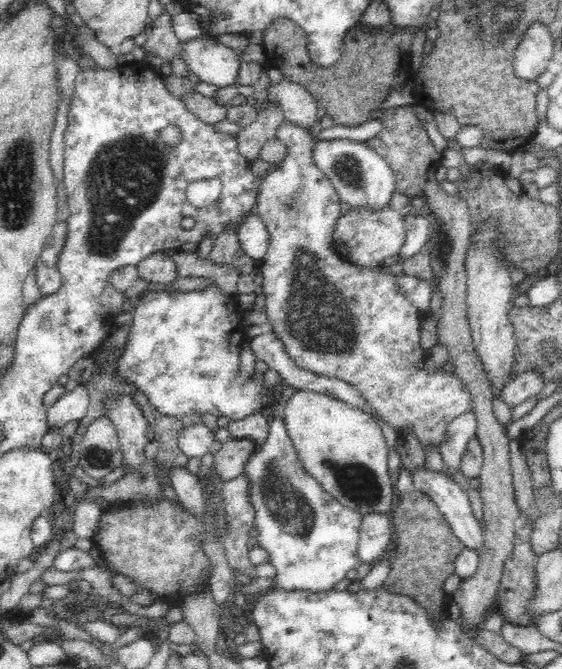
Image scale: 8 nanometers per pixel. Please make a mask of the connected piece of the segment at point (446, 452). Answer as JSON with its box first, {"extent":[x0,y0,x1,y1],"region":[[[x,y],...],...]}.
{"extent":[440,411,477,478],"region":[[[470,411],[460,416],[456,416],[444,434],[444,442],[440,446],[440,452],[443,459],[443,472],[454,478],[460,468],[462,454],[466,450],[468,440],[476,436],[477,420],[476,415]]]}

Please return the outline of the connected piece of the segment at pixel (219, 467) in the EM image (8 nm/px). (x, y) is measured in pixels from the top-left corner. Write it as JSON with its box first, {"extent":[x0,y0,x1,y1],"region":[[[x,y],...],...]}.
{"extent":[214,439,256,480],"region":[[[230,439],[222,443],[219,451],[214,453],[214,470],[222,480],[232,480],[244,473],[245,464],[256,451],[254,440]]]}

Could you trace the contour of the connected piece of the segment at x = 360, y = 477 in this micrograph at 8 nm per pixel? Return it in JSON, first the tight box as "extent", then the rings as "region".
{"extent":[283,390,393,516],"region":[[[297,390],[287,401],[283,419],[302,466],[322,485],[322,490],[338,499],[344,507],[352,508],[363,516],[389,514],[393,486],[387,468],[388,441],[381,426],[376,423],[372,415],[351,407],[332,395]]]}

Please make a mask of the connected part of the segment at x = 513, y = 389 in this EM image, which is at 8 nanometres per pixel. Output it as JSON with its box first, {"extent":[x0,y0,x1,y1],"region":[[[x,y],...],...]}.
{"extent":[502,370,545,410],"region":[[[527,370],[526,373],[515,375],[508,380],[503,388],[502,399],[507,404],[508,410],[516,408],[530,396],[538,394],[545,385],[540,370]]]}

